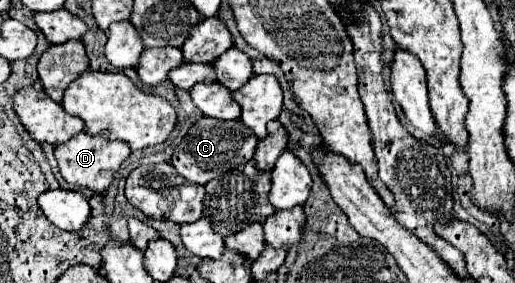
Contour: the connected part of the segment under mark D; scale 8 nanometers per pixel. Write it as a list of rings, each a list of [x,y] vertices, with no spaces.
[[[80,133],[80,135],[72,137],[70,141],[58,145],[54,155],[56,155],[60,173],[66,179],[66,183],[74,183],[80,187],[88,187],[96,193],[104,193],[110,187],[114,173],[118,171],[122,161],[128,159],[130,153],[132,151],[128,149],[128,145],[124,145],[124,141],[110,141],[108,133],[100,133],[100,135]]]

